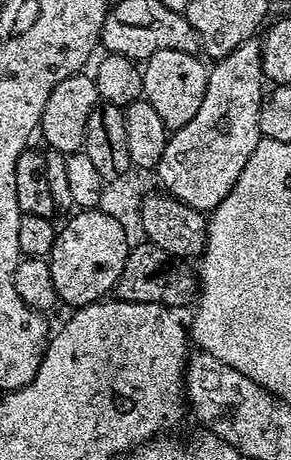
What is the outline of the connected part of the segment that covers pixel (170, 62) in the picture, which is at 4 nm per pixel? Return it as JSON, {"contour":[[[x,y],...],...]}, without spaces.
{"contour":[[[160,50],[144,59],[141,76],[144,101],[149,102],[155,112],[159,112],[163,124],[170,131],[183,128],[183,124],[187,124],[187,120],[199,112],[199,104],[203,104],[203,92],[207,92],[209,79],[209,70],[204,64],[198,55],[178,50]]]}

